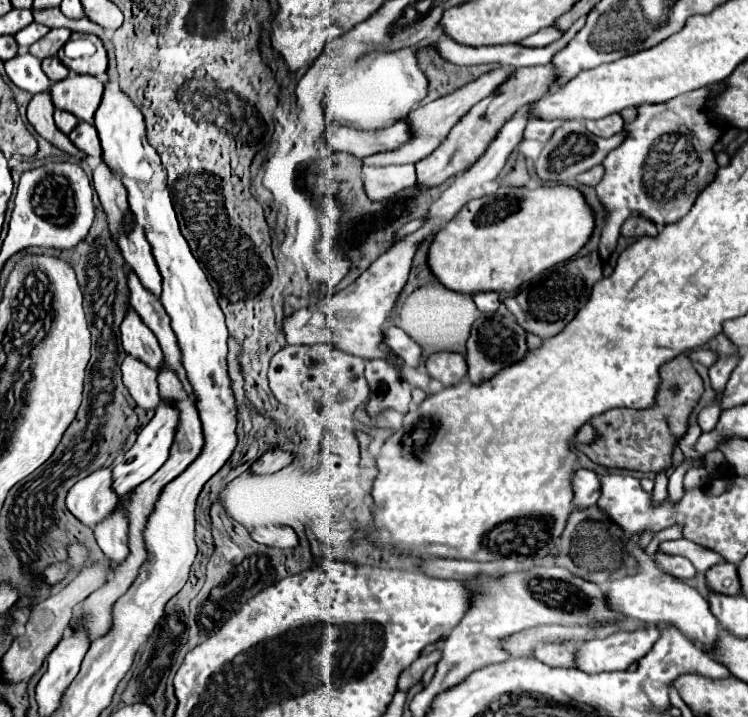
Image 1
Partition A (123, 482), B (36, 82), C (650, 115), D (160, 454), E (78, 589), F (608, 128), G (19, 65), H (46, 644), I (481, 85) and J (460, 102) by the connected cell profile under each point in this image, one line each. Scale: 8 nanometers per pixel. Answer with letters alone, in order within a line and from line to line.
A D
B G
C
E H
F
I J

